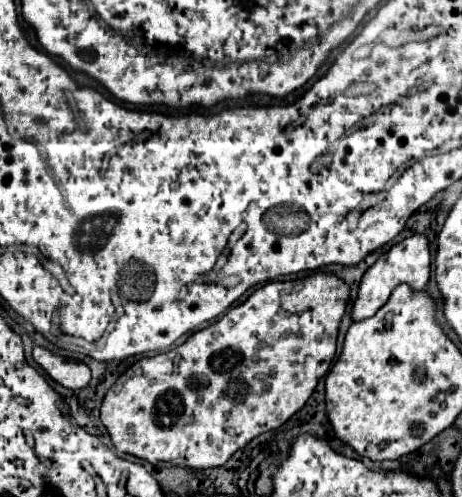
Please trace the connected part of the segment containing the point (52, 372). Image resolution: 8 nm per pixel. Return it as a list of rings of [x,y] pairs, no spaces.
[[[45,347],[33,349],[33,359],[49,373],[49,377],[67,389],[81,389],[91,379],[91,369],[83,361],[69,361]]]

